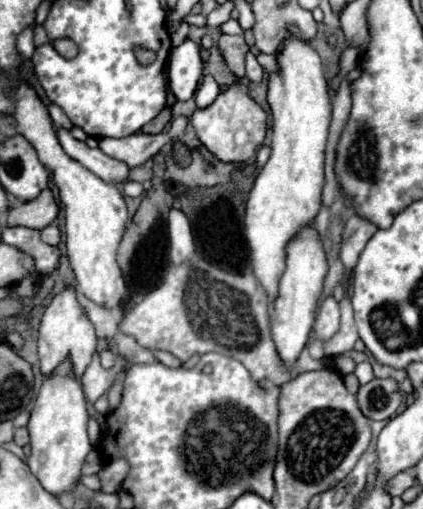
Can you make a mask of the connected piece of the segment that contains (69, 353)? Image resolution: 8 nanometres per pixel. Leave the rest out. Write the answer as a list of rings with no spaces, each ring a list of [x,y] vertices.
[[[69,286],[61,294],[57,294],[43,312],[43,320],[41,320],[41,328],[39,328],[39,358],[41,358],[43,376],[45,378],[53,376],[53,372],[59,368],[59,364],[69,360],[71,374],[79,380],[91,362],[95,346],[97,346],[97,336],[95,336],[93,324],[83,314],[83,310],[77,302],[77,296],[75,296],[75,288]]]

